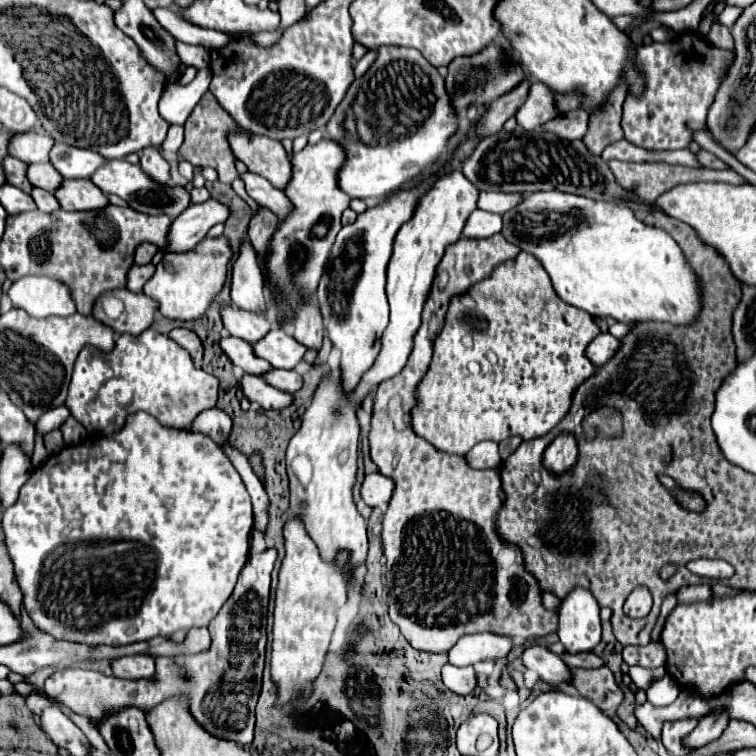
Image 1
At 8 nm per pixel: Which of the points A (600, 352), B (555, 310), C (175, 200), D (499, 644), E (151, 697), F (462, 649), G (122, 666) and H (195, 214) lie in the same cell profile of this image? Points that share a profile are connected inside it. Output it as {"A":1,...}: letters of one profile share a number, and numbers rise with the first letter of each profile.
{"A":1,"B":2,"C":3,"D":4,"E":5,"F":4,"G":6,"H":7}

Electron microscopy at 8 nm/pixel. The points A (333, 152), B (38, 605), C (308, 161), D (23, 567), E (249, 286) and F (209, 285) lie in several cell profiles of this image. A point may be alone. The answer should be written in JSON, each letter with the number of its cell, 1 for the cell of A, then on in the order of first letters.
{"A":1,"B":2,"C":1,"D":2,"E":3,"F":4}

